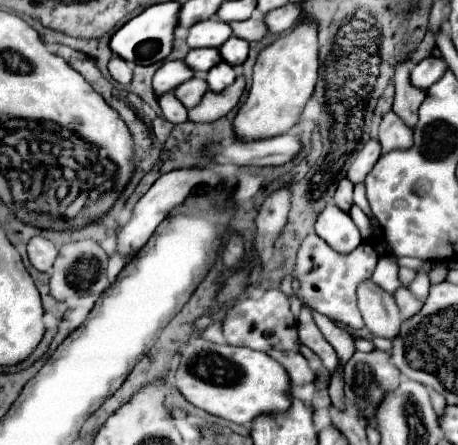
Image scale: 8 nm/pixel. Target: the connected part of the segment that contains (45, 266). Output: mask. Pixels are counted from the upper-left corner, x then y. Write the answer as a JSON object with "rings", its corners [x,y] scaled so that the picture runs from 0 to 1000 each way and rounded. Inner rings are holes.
{"rings":[[[72,530],[59,548],[59,571],[63,571],[63,589],[90,607],[90,611],[103,611],[120,580],[124,580],[124,557],[111,539],[94,535],[94,530]]]}

